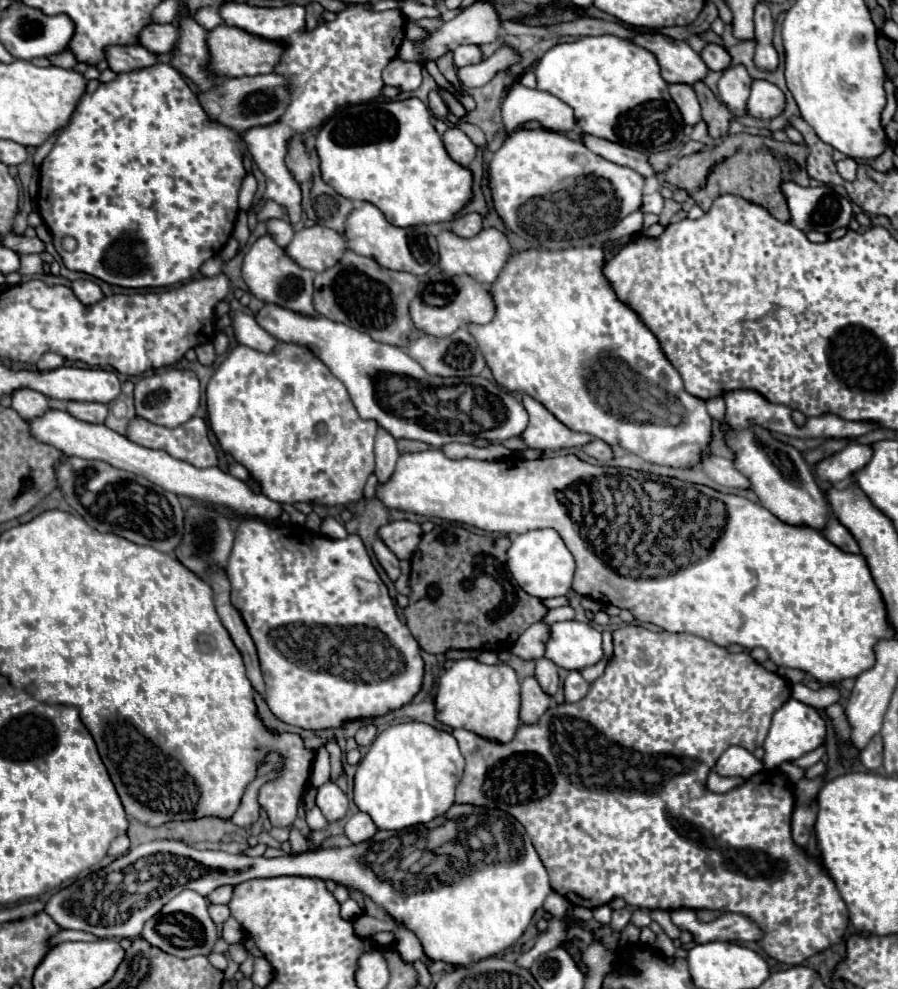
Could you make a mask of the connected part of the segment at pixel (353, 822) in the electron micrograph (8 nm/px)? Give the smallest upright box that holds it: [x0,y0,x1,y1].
[344,812,376,843]

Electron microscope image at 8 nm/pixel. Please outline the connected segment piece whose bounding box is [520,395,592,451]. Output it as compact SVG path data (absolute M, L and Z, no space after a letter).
M522 395L522 405L528 411L528 427L522 431L522 441L526 447L536 451L546 449L564 449L564 447L582 447L592 437L586 433L570 431L564 423L560 423L542 403L532 399L530 395Z

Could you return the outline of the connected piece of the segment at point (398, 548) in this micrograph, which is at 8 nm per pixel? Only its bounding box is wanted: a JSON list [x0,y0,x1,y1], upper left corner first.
[378,521,422,559]

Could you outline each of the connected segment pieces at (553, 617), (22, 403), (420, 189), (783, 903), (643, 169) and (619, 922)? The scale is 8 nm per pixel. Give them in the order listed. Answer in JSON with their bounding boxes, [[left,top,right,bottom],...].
[[542,607,574,625],[12,389,50,421],[316,97,472,227],[452,625,848,965],[582,135,656,177],[610,907,630,931]]

